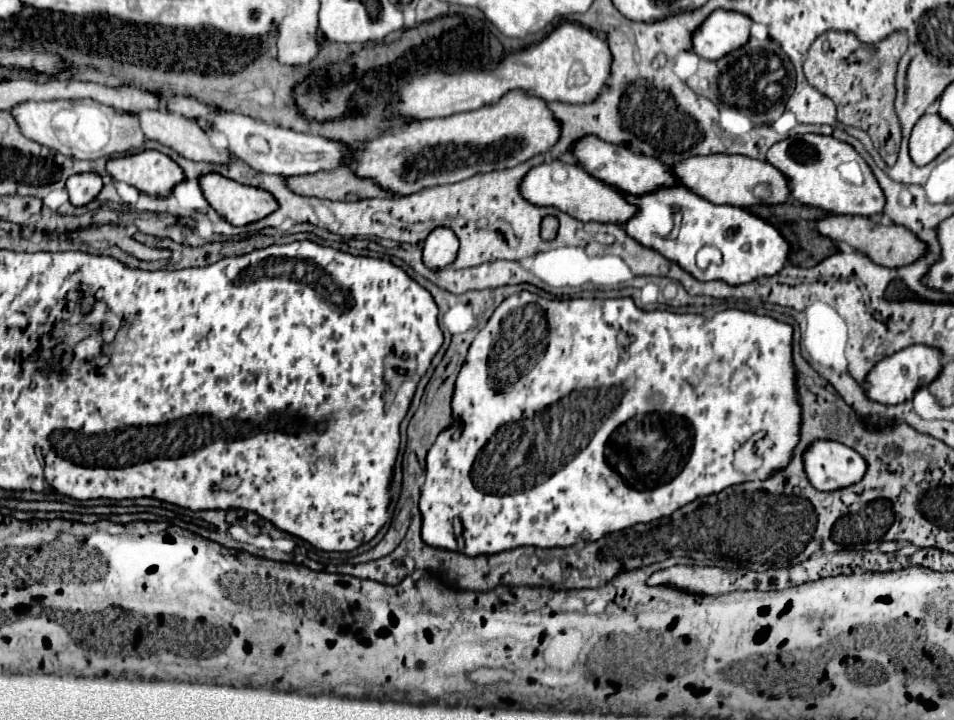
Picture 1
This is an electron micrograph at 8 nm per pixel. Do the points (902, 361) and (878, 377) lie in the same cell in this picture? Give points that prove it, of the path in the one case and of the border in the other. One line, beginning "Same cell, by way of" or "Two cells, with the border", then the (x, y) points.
Same cell, by way of (894, 362)

